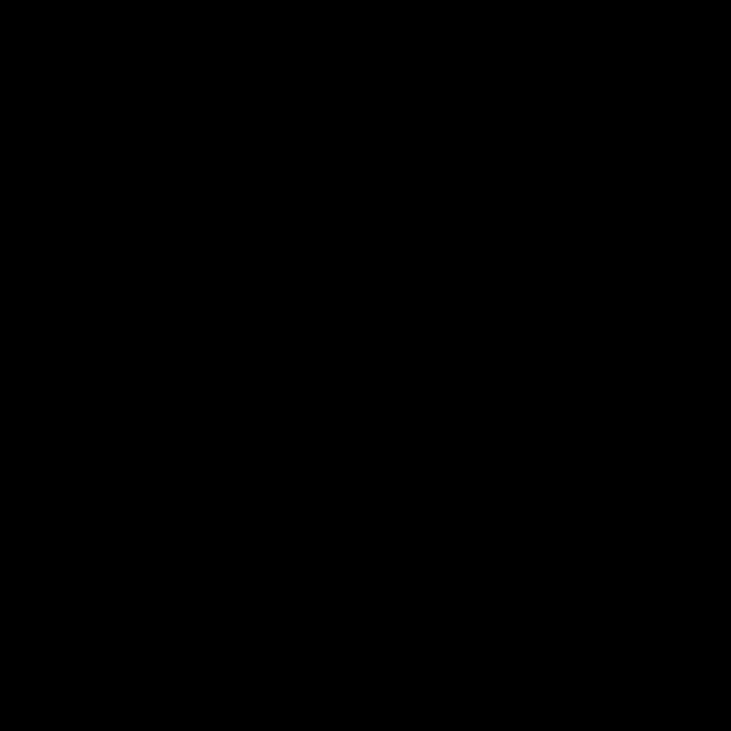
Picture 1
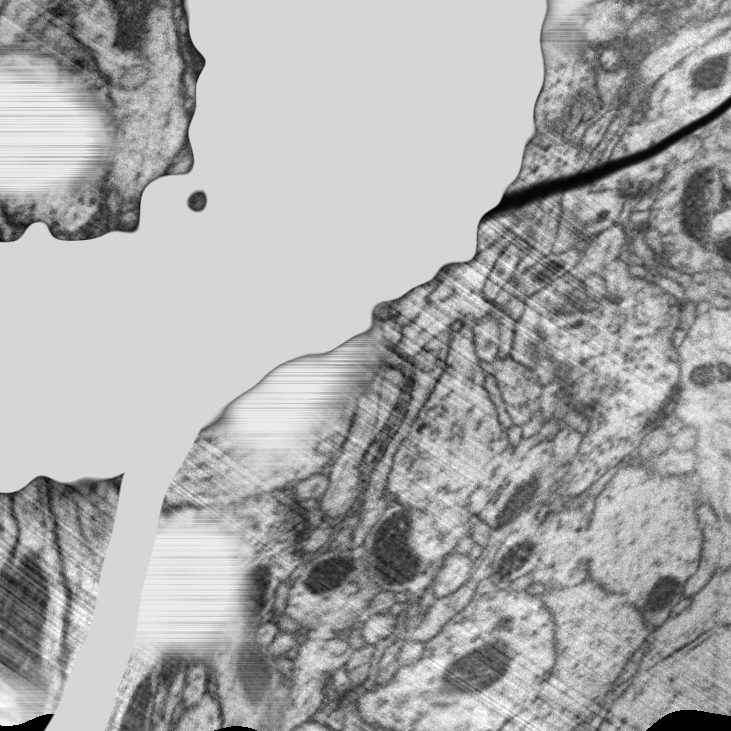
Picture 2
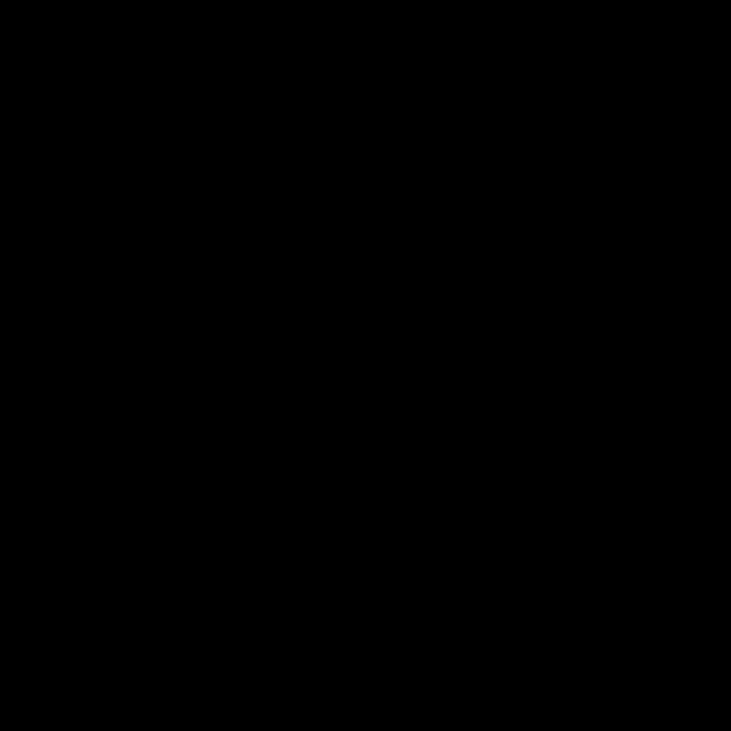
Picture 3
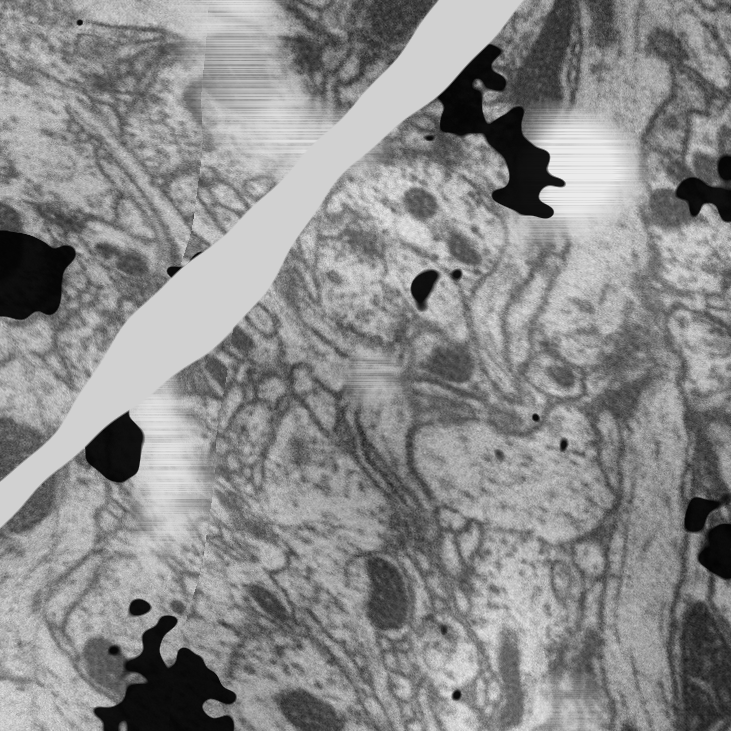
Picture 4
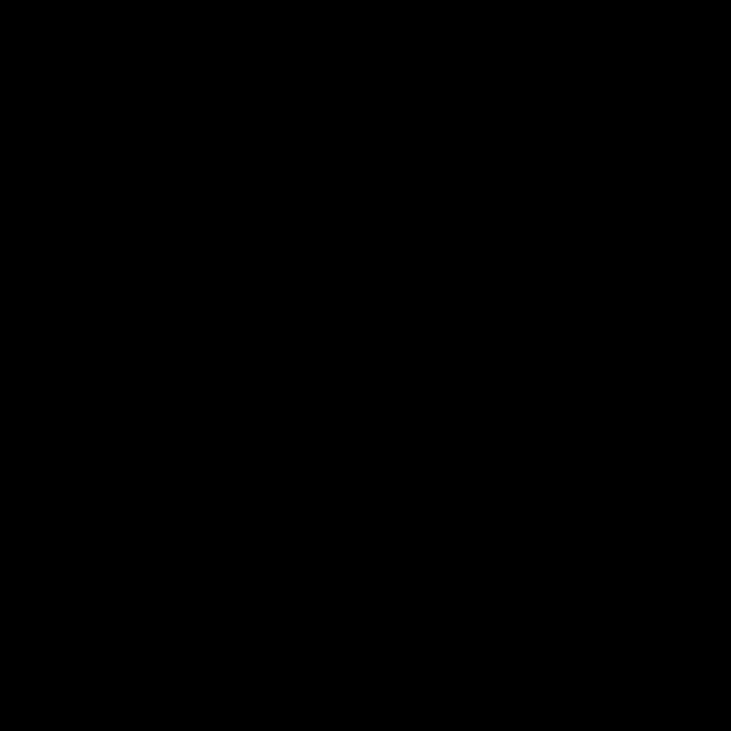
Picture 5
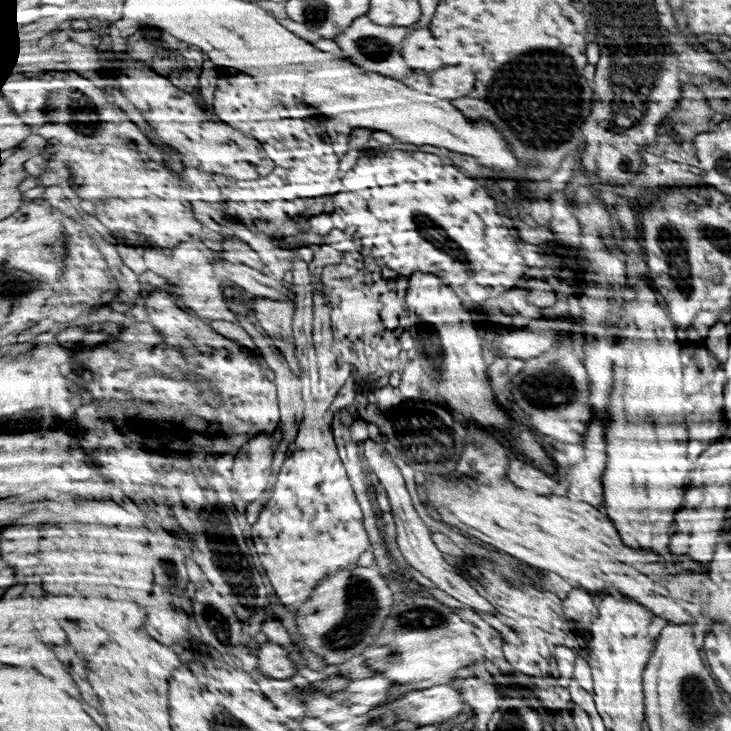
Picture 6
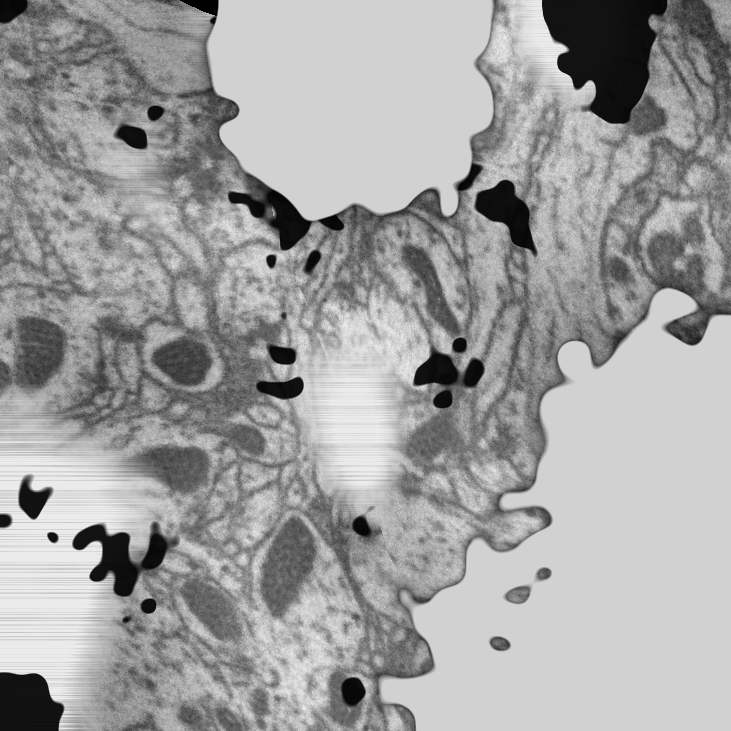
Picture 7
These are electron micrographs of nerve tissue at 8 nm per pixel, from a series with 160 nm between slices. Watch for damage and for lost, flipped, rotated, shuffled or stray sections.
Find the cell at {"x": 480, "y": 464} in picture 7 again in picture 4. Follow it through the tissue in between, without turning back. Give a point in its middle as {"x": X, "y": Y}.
{"x": 561, "y": 380}

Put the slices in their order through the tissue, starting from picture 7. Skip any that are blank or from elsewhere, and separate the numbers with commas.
7, 4, 2, 6

